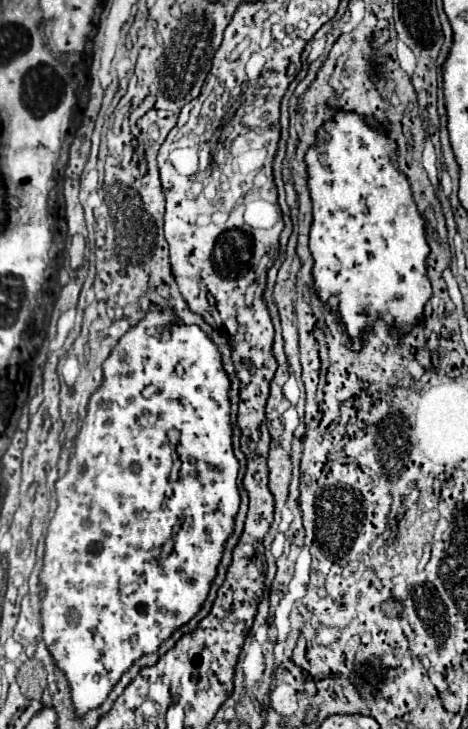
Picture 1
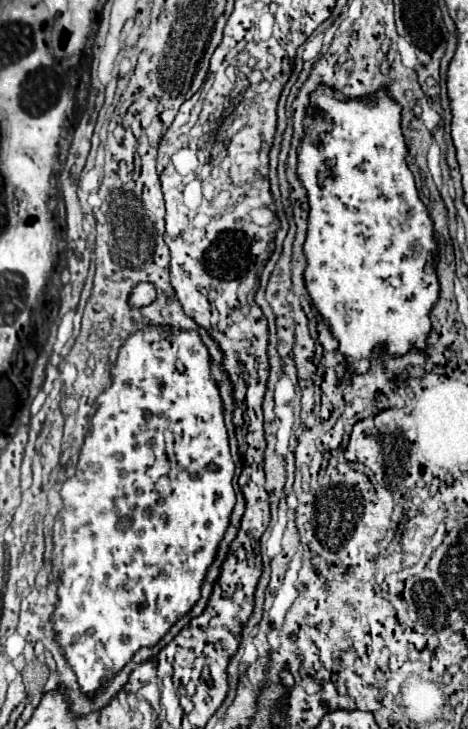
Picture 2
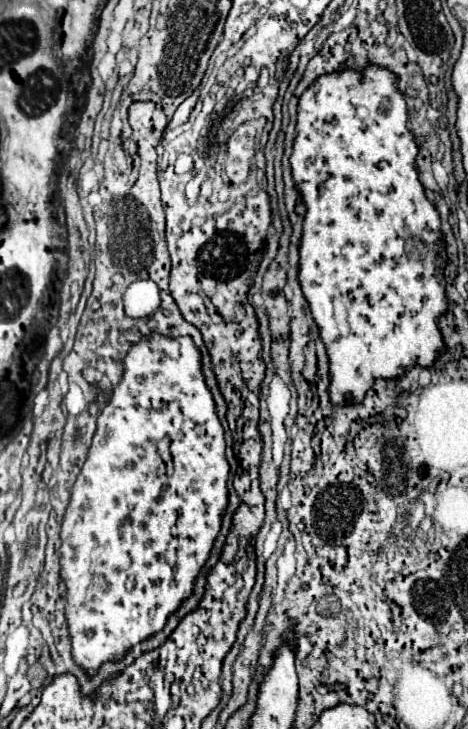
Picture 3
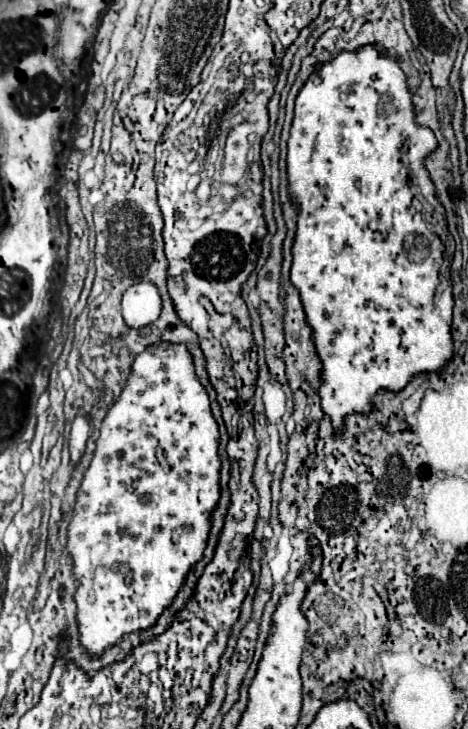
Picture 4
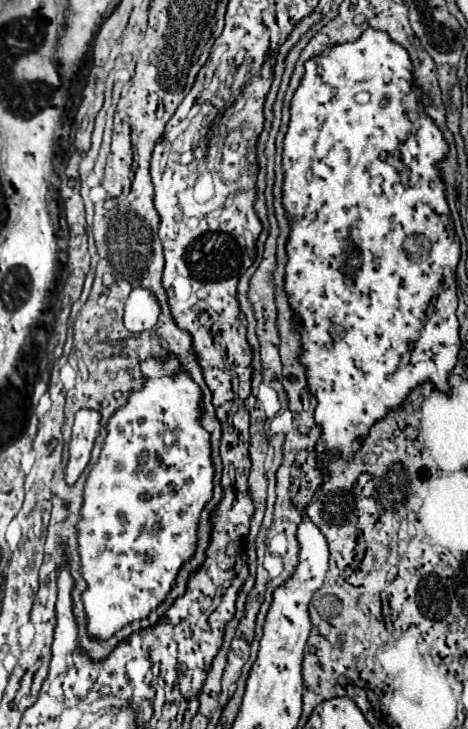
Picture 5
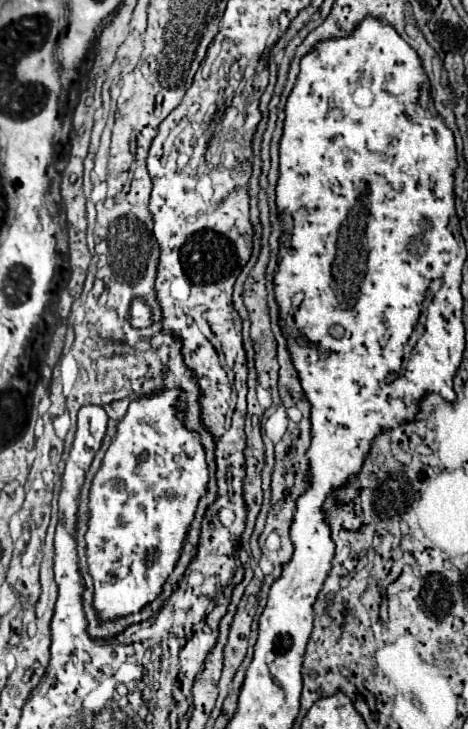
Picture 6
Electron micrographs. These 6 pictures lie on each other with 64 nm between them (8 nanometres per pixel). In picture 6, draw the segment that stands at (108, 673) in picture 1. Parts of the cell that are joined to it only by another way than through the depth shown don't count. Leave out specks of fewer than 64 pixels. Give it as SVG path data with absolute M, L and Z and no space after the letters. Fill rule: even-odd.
M166 390L160 394L140 396L134 400L126 416L118 424L118 434L112 440L100 470L90 488L90 522L86 532L88 570L94 578L94 608L102 620L128 616L152 602L176 566L186 530L194 518L198 500L206 494L208 466L198 434L186 430L184 422L176 418L176 398L180 390ZM116 570L126 570L124 578L112 576Z

